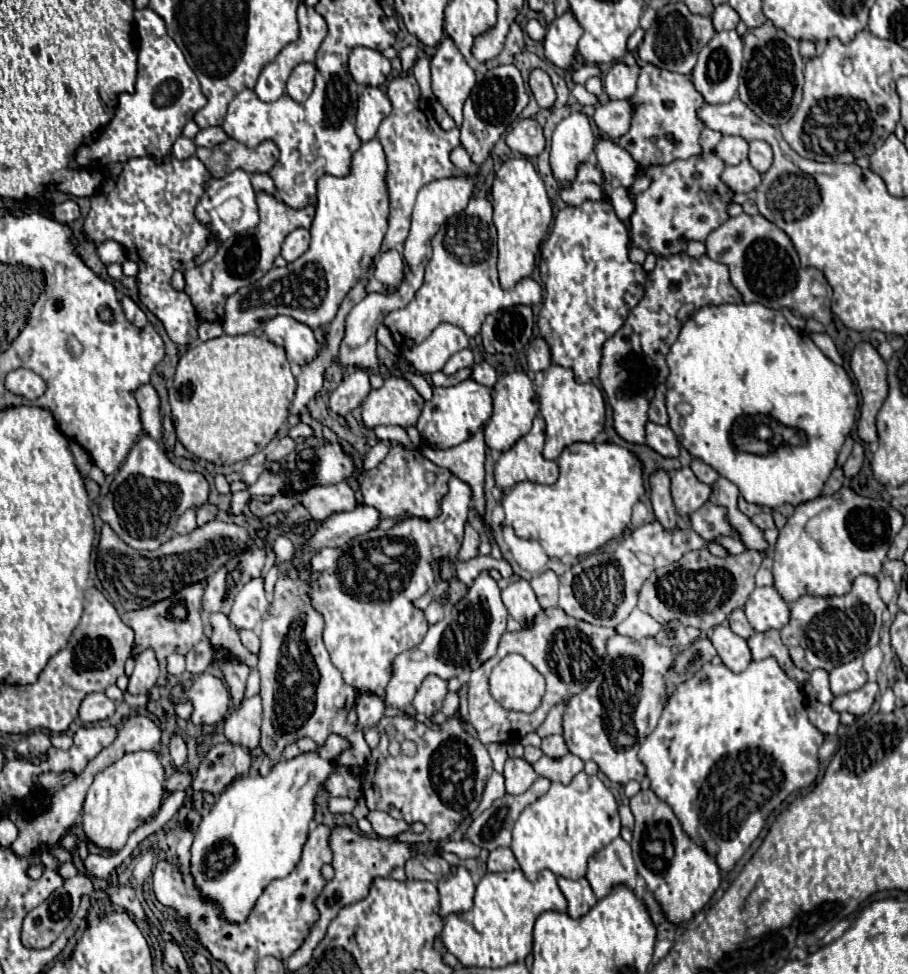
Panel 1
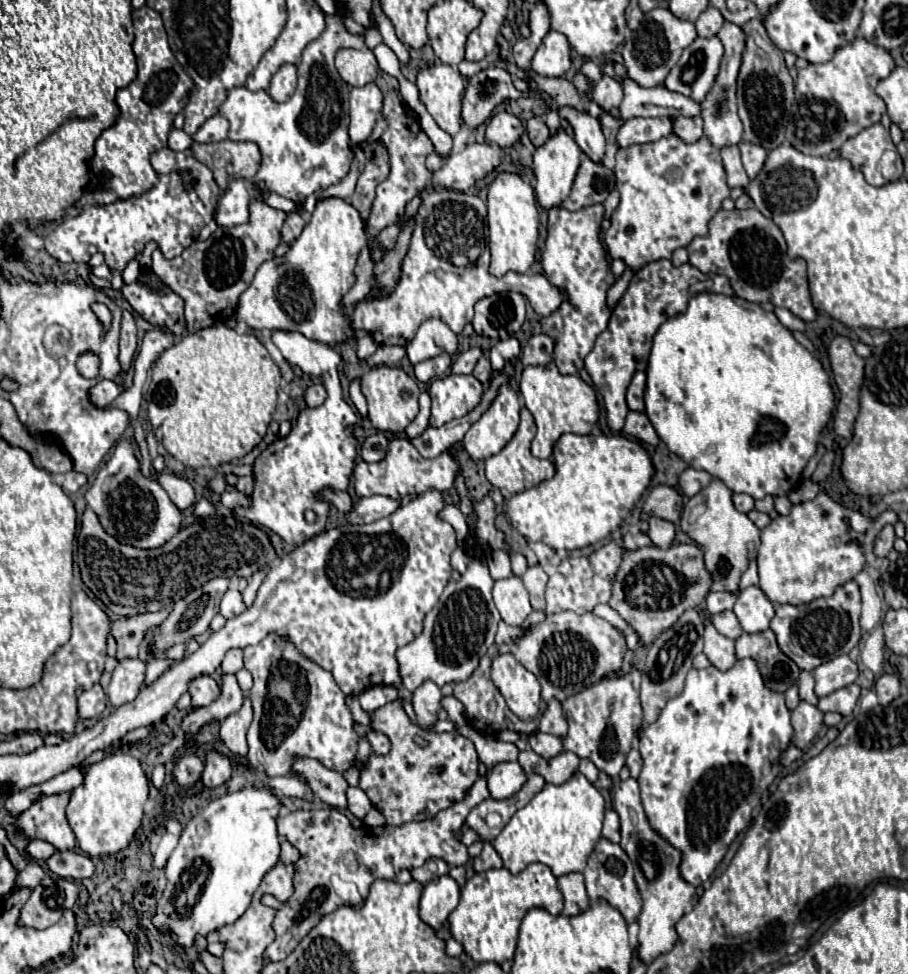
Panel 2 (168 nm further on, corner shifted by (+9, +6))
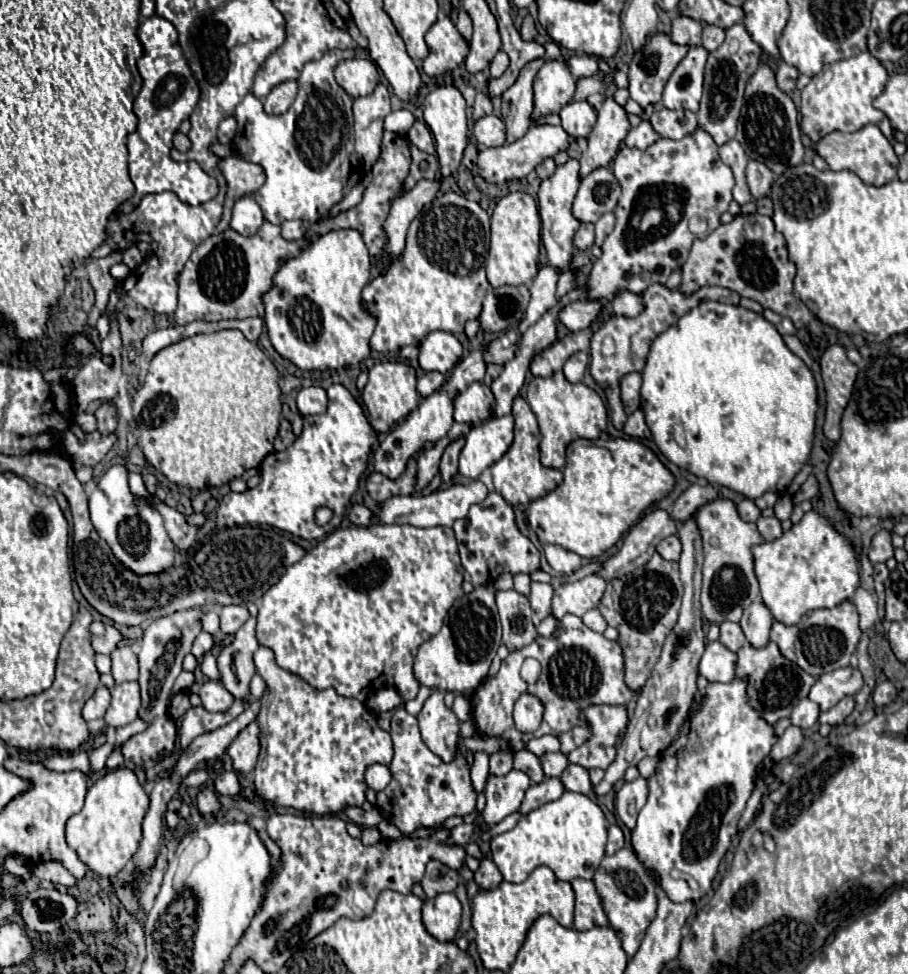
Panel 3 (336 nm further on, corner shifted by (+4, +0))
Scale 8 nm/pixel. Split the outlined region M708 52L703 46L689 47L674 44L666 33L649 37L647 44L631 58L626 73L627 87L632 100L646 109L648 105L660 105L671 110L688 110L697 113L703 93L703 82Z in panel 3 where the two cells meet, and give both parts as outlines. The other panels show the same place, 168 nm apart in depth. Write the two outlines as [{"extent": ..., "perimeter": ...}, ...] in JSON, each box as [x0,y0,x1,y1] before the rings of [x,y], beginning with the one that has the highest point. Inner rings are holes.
[{"extent":[626,33,689,109],"perimeter":[[[657,33],[649,37],[647,44],[637,51],[631,58],[626,73],[628,75],[629,85],[627,87],[632,100],[638,102],[640,107],[646,109],[648,105],[660,105],[663,99],[663,91],[668,77],[684,59],[689,46],[674,44],[670,36],[666,33]]]},{"extent":[662,46,708,112],"perimeter":[[[703,46],[689,47],[665,84],[662,99],[665,108],[698,112],[707,59],[708,52]]]}]

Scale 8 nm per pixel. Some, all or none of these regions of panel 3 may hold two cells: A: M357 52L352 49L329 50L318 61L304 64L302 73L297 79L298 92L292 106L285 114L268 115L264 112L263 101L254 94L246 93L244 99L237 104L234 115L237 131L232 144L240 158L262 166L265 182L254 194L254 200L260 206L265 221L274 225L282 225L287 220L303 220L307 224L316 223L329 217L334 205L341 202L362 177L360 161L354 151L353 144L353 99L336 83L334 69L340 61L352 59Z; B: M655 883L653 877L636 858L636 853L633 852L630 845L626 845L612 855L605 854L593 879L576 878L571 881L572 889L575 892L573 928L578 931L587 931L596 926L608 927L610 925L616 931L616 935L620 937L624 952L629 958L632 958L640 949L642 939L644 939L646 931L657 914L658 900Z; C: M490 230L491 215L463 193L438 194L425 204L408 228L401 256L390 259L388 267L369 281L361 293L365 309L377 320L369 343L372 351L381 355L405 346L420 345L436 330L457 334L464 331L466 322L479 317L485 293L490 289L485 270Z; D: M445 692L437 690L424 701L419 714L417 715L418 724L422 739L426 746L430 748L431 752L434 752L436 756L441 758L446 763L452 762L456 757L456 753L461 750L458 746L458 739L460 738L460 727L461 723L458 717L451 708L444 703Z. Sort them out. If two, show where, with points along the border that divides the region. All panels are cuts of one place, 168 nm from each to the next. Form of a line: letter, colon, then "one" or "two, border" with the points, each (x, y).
A: one
B: two, border (593, 879), (595, 890), (601, 899), (609, 924)
C: one
D: one

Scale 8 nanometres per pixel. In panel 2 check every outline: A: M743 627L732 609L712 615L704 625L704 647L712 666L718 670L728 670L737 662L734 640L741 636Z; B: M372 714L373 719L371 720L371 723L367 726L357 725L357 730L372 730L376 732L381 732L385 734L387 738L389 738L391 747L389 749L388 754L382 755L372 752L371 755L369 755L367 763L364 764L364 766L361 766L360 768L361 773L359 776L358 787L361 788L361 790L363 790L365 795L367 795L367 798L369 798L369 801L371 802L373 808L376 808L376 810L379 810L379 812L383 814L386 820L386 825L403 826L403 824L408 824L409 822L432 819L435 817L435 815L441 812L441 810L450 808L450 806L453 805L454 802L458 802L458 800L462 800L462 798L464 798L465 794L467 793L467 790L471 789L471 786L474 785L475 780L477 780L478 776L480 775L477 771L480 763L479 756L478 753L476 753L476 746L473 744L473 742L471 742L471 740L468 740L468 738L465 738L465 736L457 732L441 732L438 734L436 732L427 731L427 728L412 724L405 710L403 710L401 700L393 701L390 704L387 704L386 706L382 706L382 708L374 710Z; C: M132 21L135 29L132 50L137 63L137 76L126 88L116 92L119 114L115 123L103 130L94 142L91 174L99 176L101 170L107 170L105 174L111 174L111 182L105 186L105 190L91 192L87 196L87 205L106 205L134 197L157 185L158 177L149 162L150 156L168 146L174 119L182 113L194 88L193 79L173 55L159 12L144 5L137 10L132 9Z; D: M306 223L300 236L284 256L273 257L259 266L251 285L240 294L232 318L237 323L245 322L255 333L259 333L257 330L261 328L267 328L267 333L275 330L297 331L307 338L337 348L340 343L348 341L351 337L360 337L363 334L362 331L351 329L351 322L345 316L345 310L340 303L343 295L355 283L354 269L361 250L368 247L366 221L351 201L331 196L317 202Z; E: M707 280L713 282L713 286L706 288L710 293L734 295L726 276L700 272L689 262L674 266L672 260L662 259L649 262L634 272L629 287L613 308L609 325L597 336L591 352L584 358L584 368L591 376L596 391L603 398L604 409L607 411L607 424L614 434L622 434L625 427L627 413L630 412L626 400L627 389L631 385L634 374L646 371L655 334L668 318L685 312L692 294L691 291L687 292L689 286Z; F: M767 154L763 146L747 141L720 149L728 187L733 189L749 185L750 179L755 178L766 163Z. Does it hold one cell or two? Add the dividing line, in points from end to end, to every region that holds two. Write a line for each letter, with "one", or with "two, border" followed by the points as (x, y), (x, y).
A: two, border (710, 620), (718, 631), (733, 641)
B: one
C: one
D: one
E: one
F: two, border (738, 145), (739, 157), (749, 179)

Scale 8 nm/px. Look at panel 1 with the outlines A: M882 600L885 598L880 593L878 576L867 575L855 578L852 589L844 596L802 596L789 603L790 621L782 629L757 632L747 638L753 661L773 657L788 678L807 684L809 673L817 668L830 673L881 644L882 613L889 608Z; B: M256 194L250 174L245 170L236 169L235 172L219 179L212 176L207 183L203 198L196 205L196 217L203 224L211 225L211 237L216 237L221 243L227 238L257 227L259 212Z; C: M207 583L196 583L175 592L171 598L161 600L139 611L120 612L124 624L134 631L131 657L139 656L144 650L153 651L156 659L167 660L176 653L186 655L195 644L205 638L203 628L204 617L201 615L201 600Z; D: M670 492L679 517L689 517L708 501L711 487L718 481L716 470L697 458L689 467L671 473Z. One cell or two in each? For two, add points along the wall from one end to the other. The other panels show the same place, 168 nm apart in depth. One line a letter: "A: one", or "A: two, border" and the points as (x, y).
A: two, border (779, 631), (780, 639), (787, 647), (790, 659), (808, 673)
B: one
C: one
D: two, border (690, 467), (693, 474), (710, 487)

